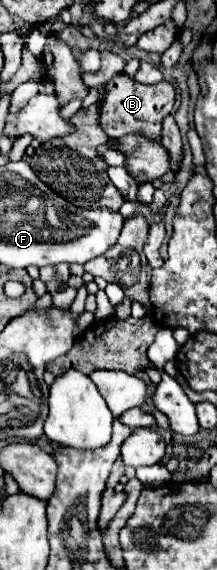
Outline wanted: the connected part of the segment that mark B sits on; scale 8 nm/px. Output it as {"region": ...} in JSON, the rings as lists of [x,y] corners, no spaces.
{"region":[[[118,74],[106,86],[106,96],[100,104],[100,126],[110,138],[120,138],[126,134],[142,134],[152,142],[160,142],[162,120],[174,110],[174,86],[166,80],[160,84],[140,84],[126,74]]]}

